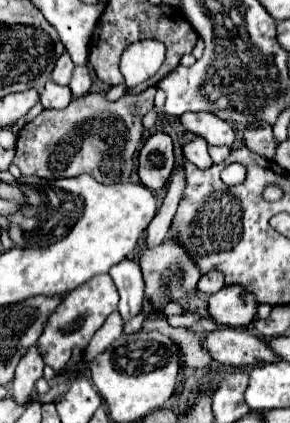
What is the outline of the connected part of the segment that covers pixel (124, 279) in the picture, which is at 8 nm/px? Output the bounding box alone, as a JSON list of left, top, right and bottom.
[109,260,143,320]

